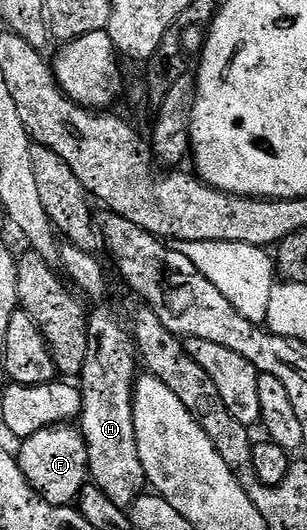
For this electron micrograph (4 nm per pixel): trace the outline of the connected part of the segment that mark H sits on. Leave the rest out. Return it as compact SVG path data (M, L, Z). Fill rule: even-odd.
M104 307L93 308L88 315L86 363L78 378L82 395L78 428L84 434L91 484L97 485L110 503L128 511L148 485L146 471L142 471L142 459L138 459L132 410L138 354L129 326L124 326L110 310L100 308Z

